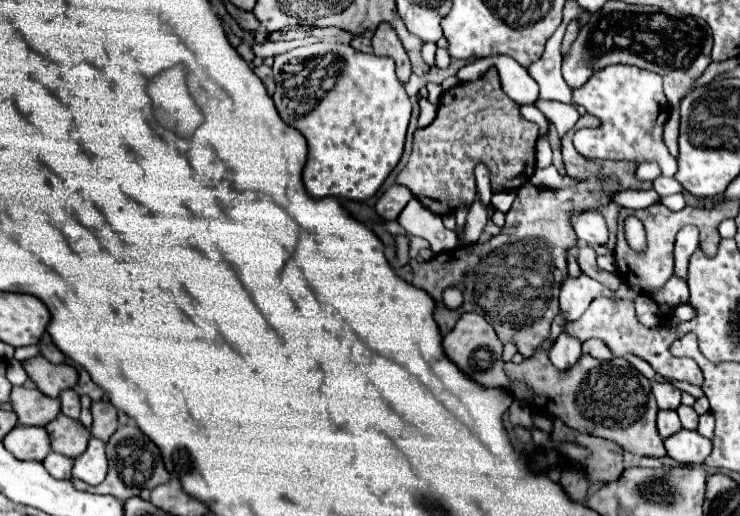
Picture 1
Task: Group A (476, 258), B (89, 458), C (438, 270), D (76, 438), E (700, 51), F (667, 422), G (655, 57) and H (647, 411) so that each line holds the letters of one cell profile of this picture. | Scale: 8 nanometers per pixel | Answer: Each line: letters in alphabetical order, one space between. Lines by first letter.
A C
B
D
E G
F
H

